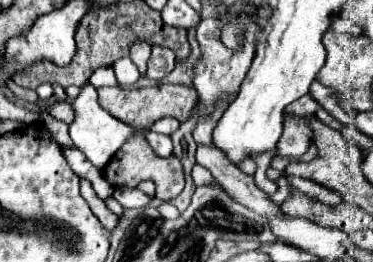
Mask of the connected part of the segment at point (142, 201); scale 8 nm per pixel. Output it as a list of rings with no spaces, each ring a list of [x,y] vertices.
[[[116,188],[112,198],[122,206],[122,208],[144,208],[148,206],[148,202],[152,200],[150,196],[146,196],[144,192],[136,190],[136,188]]]

